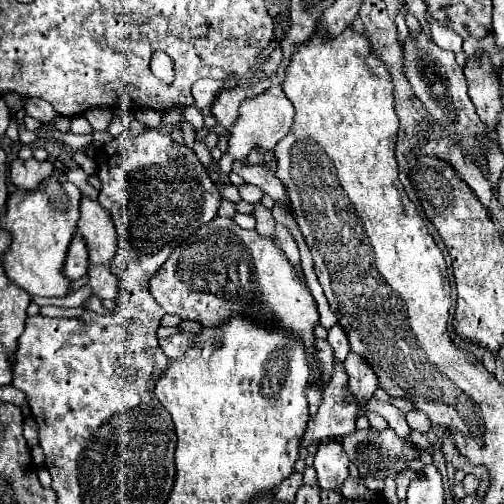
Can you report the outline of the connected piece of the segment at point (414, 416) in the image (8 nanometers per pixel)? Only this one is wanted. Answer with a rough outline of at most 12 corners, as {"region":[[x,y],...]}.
{"region":[[419,412],[407,414],[411,430],[425,432],[431,430],[431,422]]}

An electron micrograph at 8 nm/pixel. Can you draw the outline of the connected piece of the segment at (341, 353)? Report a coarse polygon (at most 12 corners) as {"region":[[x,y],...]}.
{"region":[[335,324],[329,330],[329,346],[339,362],[349,354],[345,330]]}

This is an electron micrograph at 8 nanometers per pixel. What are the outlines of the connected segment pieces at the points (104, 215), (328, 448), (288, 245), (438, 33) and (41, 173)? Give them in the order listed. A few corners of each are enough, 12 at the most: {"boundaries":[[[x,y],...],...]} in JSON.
{"boundaries":[[[81,198],[79,234],[89,262],[109,264],[117,250],[113,216]],[[323,440],[315,454],[319,488],[337,490],[349,458],[341,440]],[[279,223],[275,236],[288,260],[305,280],[300,254],[287,228]],[[429,14],[425,20],[431,40],[451,52],[461,52],[461,36],[437,24]],[[15,158],[9,164],[11,182],[21,190],[37,188],[55,168]]]}

